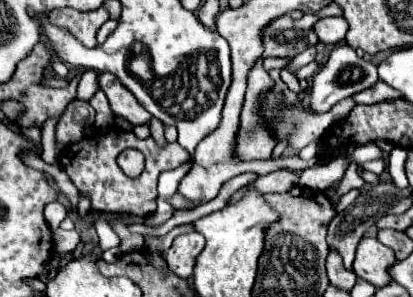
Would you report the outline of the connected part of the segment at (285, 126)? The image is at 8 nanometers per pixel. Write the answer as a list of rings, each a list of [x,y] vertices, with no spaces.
[[[269,70],[271,72],[271,78],[275,80],[275,90],[271,90],[271,94],[267,94],[267,98],[263,98],[263,106],[261,106],[261,114],[263,118],[269,122],[269,126],[275,130],[277,138],[283,140],[287,138],[289,144],[295,148],[295,150],[301,150],[305,148],[307,144],[311,144],[313,140],[321,138],[337,118],[343,118],[347,116],[357,104],[353,98],[345,98],[343,102],[339,102],[339,106],[335,106],[335,110],[331,110],[331,114],[311,114],[311,110],[299,106],[299,96],[293,94],[287,86],[283,86],[281,78],[279,78],[279,70]]]

